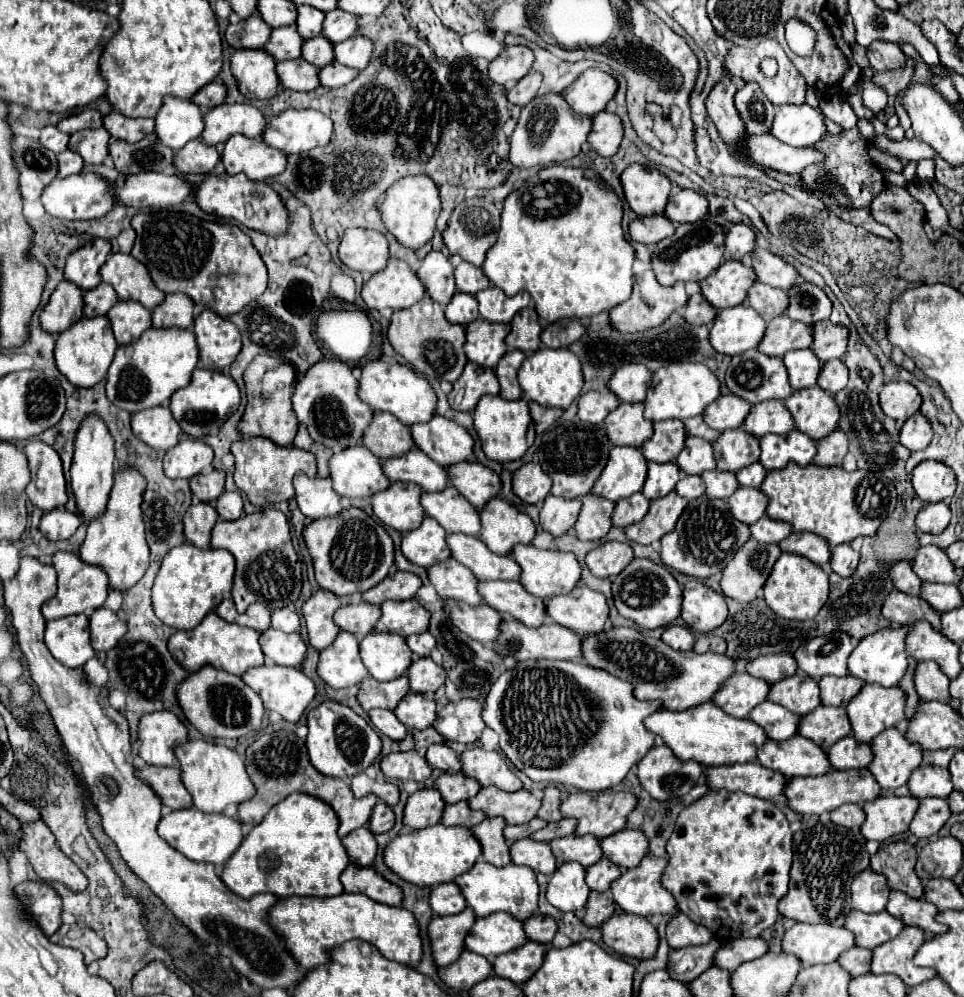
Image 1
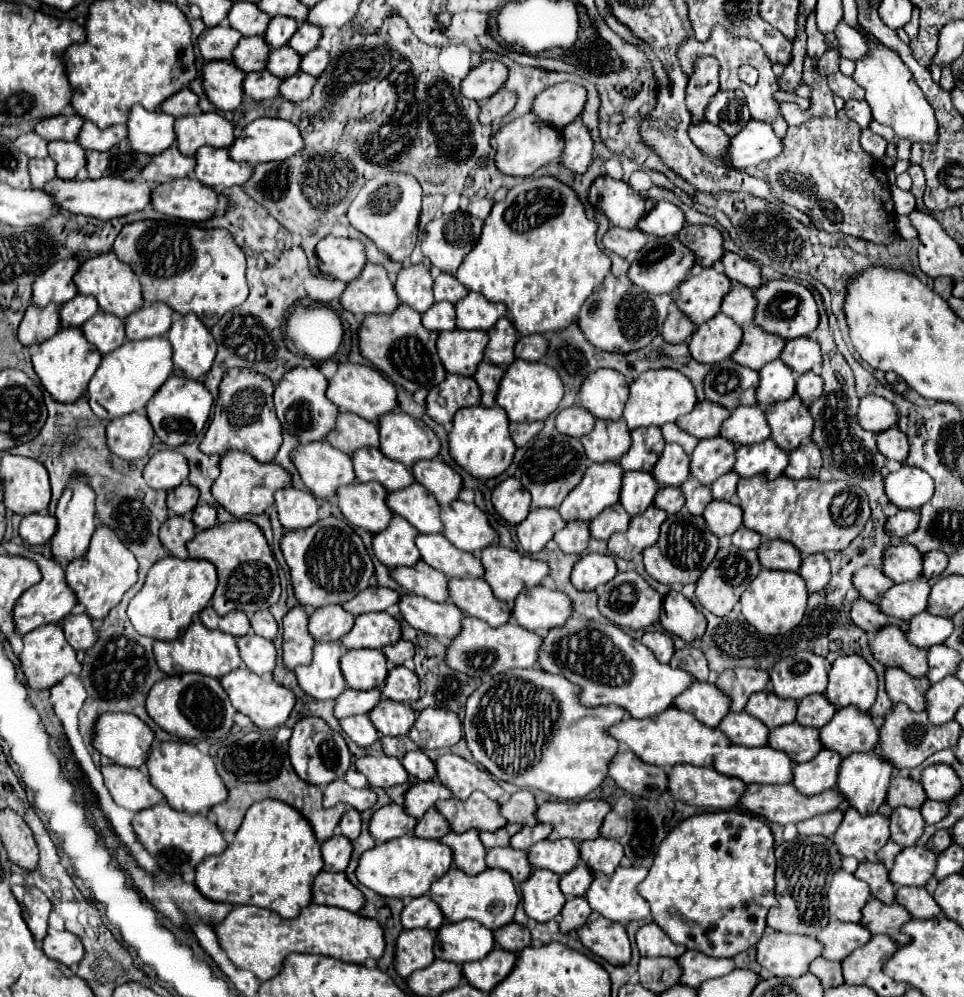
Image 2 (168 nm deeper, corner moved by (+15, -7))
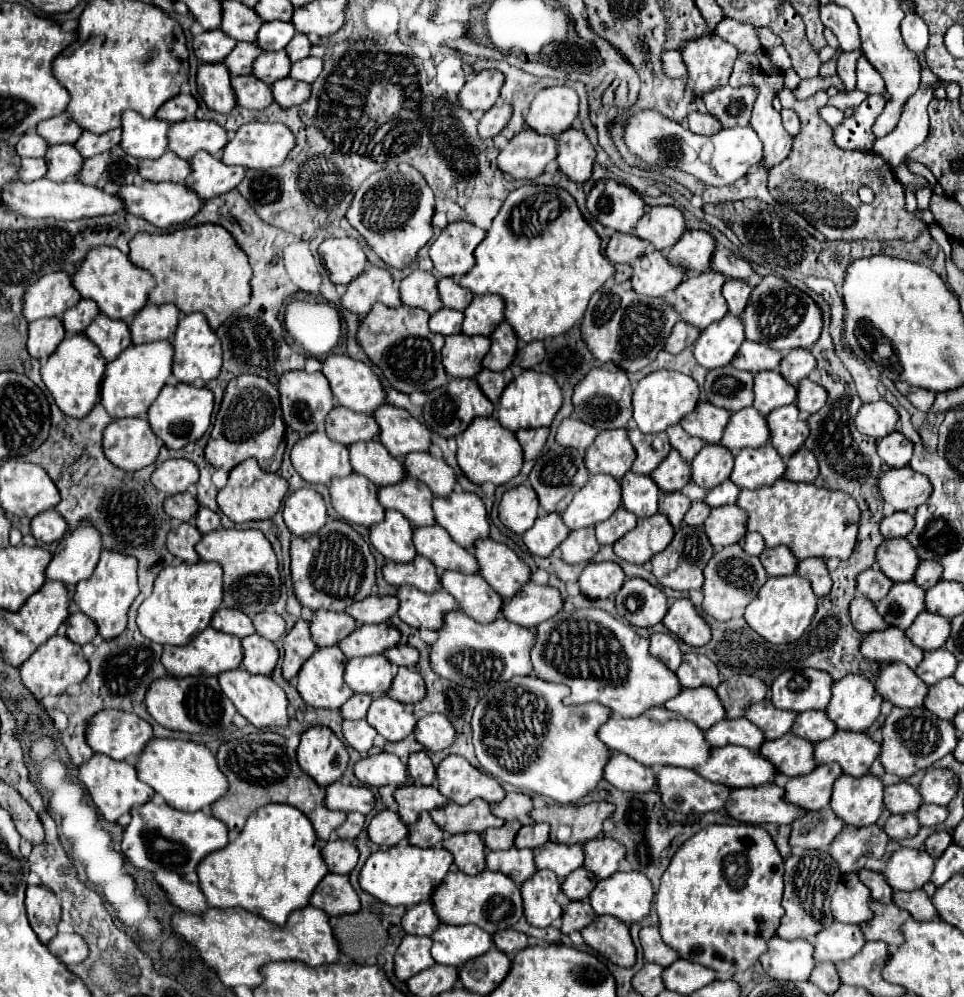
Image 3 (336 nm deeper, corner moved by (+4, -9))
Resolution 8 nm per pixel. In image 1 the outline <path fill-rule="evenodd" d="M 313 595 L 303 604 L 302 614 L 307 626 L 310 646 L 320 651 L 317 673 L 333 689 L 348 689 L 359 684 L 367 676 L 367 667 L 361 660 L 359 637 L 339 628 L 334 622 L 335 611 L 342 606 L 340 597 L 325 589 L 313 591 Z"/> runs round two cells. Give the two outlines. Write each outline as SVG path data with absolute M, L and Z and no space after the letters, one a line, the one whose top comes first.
M319 589L316 592L313 591L312 594L303 604L302 614L307 626L307 632L309 633L308 641L310 646L314 646L314 649L318 651L323 651L324 648L327 648L327 646L334 642L341 630L339 625L334 622L334 615L335 611L338 611L339 607L342 606L342 600L336 594L333 594L333 592L325 589Z
M340 630L327 648L320 651L317 673L333 689L348 689L367 676L367 667L361 660L359 637Z

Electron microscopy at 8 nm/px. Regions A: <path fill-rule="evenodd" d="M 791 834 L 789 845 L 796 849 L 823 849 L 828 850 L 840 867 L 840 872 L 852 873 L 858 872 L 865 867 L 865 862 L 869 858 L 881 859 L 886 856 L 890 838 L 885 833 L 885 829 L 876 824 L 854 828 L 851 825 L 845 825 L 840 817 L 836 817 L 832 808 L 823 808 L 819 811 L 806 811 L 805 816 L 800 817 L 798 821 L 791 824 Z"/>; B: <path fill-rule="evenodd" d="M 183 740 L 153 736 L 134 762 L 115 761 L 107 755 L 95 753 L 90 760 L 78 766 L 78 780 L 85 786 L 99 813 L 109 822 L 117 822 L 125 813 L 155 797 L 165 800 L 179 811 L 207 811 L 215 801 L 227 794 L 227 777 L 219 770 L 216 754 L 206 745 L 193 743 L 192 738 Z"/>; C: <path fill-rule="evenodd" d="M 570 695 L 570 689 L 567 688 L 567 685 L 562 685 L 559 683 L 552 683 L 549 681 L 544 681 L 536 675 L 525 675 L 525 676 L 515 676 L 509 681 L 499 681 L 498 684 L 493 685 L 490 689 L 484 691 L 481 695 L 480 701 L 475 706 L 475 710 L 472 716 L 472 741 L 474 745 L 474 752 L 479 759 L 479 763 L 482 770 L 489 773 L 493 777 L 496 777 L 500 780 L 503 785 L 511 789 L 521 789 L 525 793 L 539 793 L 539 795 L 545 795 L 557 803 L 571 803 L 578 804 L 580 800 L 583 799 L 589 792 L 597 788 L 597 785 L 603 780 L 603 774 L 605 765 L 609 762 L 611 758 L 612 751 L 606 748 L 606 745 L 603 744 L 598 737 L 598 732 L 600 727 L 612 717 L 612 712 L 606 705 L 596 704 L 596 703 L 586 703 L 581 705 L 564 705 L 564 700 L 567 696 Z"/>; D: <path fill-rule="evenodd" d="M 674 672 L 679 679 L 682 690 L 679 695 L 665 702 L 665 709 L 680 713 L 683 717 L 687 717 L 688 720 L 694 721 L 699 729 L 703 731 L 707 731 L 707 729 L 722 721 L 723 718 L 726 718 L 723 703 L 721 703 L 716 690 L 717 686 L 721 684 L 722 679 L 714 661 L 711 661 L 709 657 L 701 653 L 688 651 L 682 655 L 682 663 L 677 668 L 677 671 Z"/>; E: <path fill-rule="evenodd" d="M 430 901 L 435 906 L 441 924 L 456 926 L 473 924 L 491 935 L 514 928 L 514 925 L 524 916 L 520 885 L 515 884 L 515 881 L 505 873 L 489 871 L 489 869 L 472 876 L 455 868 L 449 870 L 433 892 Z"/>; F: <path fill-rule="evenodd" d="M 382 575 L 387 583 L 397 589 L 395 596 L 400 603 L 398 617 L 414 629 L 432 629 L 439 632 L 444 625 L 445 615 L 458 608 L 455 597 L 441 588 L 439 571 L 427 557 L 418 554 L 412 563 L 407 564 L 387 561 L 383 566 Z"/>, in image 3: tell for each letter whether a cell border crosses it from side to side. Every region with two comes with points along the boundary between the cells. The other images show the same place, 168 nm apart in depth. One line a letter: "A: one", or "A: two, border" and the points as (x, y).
A: two, border (845, 825), (834, 837), (828, 849)
B: two, border (134, 761), (138, 777), (148, 784), (157, 796)
C: one
D: two, border (682, 688), (705, 685), (715, 689)
E: one
F: two, border (440, 587), (431, 593), (424, 592), (410, 584), (402, 584), (397, 589)

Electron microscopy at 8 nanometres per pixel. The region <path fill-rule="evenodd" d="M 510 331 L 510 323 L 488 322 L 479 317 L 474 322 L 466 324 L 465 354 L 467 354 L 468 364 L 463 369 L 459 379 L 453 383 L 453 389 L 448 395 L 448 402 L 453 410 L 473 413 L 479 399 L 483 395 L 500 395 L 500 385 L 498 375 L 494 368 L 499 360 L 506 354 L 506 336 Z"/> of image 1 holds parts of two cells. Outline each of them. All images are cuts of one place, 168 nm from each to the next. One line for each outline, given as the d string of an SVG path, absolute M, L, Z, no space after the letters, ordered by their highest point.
M481 317L466 324L464 349L468 361L494 369L508 351L505 338L509 331L510 323L488 322Z
M468 361L459 379L453 383L448 402L453 410L473 413L483 395L500 395L498 375L494 369Z

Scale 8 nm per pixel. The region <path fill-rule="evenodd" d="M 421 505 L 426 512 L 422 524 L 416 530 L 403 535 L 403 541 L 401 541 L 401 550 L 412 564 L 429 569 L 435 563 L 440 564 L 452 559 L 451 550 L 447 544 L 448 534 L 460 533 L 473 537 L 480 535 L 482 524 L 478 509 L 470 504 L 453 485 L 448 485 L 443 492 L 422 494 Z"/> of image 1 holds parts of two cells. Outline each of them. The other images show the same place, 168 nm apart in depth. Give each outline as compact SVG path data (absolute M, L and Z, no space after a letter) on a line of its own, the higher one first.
M453 485L443 492L424 493L421 505L426 515L437 520L448 534L478 537L482 524L479 511Z
M425 515L419 528L403 535L401 550L412 564L429 569L431 565L452 559L447 531L437 520Z

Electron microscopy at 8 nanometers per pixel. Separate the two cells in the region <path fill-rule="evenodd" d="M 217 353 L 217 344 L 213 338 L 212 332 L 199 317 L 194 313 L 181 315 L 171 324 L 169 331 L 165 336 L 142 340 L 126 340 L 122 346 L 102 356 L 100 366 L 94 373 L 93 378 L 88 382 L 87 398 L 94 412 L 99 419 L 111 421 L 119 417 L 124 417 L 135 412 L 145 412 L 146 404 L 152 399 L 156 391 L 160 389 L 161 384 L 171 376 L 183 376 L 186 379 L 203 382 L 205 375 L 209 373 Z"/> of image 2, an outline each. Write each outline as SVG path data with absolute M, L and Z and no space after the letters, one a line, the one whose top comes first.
M194 313L181 315L166 334L172 346L171 376L203 382L217 353L212 332Z
M167 336L155 337L142 340L126 340L122 346L102 356L100 366L94 373L93 378L88 382L87 398L94 412L99 419L111 421L119 417L124 417L135 412L145 412L146 404L152 399L156 391L160 389L165 380L171 378L173 370L172 346Z

